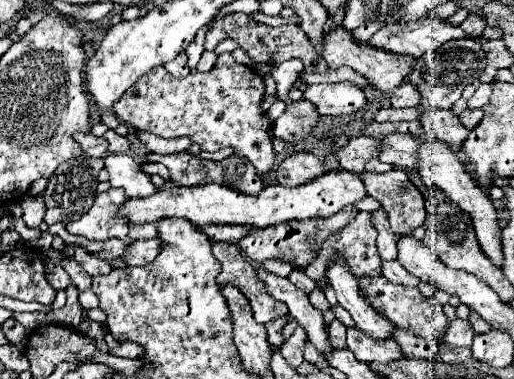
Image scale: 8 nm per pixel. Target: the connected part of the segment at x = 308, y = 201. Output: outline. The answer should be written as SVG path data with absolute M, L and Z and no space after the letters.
M330 171L320 177L320 181L310 181L308 185L300 185L296 189L288 189L282 185L266 185L258 195L246 195L236 189L224 185L202 185L202 187L182 187L172 185L168 189L156 191L148 197L130 197L124 201L120 213L126 217L130 227L152 223L164 217L186 219L194 225L254 225L254 227L270 227L276 223L306 219L306 217L330 217L346 205L352 205L366 197L364 183L356 173L350 171Z

